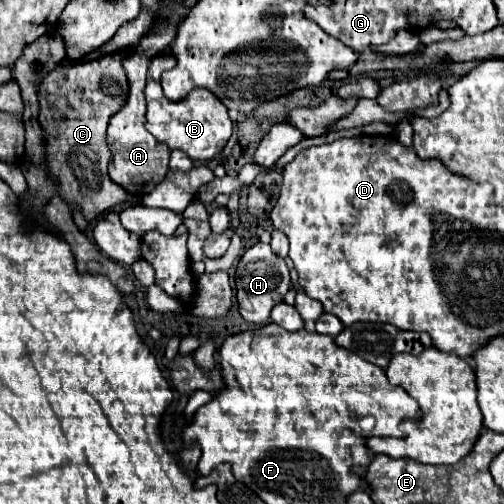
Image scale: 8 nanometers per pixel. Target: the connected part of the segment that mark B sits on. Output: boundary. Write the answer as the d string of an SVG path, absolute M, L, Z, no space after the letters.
M161 54L159 58L153 58L147 72L147 86L145 86L145 100L147 100L147 130L155 136L157 142L167 144L169 150L181 150L185 152L193 162L209 162L213 160L227 144L231 136L231 120L227 114L227 108L219 102L217 96L213 96L209 90L195 88L189 92L187 98L181 102L171 102L161 92L161 72L171 70L175 62L167 58L167 54Z

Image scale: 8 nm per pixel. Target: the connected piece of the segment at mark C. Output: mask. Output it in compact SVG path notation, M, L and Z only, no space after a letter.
M121 48L103 54L85 66L53 70L43 78L43 86L39 88L39 122L47 142L47 168L59 178L59 194L65 204L73 210L81 210L87 222L93 222L99 214L107 212L107 208L129 202L127 192L107 176L111 152L105 140L109 118L127 102L129 80L123 68L127 58L129 48Z

